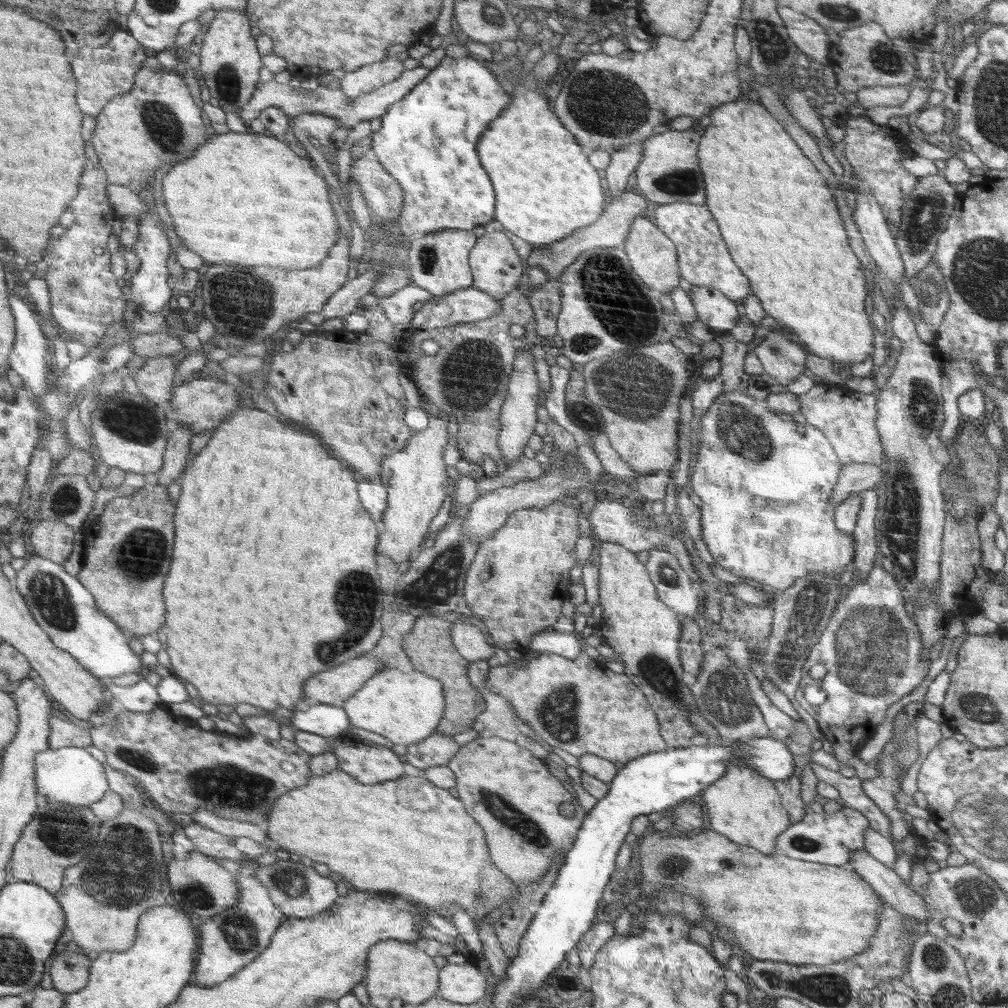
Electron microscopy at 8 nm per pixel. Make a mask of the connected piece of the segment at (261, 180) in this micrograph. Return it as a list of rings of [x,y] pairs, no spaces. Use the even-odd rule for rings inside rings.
[[[233,132],[214,135],[204,148],[200,148],[200,152],[196,152],[196,156],[192,156],[192,160],[184,160],[182,164],[176,164],[172,168],[172,172],[166,176],[164,180],[165,204],[169,210],[169,214],[173,218],[175,224],[175,232],[185,240],[187,248],[193,252],[198,252],[200,256],[204,256],[206,262],[214,264],[242,264],[242,266],[278,266],[278,268],[310,268],[310,266],[318,266],[330,252],[330,248],[336,244],[336,218],[334,212],[328,204],[328,188],[324,178],[320,178],[314,168],[310,166],[308,159],[296,156],[284,142],[276,140],[274,136],[265,136],[263,133],[246,133]]]

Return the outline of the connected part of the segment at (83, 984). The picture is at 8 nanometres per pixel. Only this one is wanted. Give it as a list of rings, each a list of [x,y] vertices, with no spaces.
[[[60,953],[51,966],[53,986],[68,995],[83,991],[91,981],[94,963],[86,954]]]

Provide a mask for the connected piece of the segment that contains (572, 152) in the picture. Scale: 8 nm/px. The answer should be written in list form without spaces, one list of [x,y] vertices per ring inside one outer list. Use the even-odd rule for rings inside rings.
[[[522,69],[508,70],[514,85],[512,100],[499,118],[494,119],[492,128],[484,132],[484,140],[480,140],[480,160],[484,160],[491,180],[496,180],[496,220],[534,248],[544,248],[566,238],[574,230],[594,223],[605,211],[606,200],[600,186],[601,176],[586,160],[584,146],[576,141],[575,134],[563,125],[563,121],[558,120],[559,116],[548,106],[548,100],[538,94],[538,90],[530,90],[524,85],[526,73]]]

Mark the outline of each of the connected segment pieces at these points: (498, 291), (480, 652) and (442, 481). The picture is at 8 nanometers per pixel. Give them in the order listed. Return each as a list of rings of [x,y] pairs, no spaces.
[[[502,231],[485,232],[478,239],[471,250],[470,265],[474,273],[471,286],[498,300],[516,288],[524,272],[516,250]]]
[[[457,620],[453,623],[455,629],[452,631],[452,640],[455,648],[468,660],[473,663],[494,656],[493,646],[488,637],[476,626],[470,623]]]
[[[428,416],[428,422],[427,429],[412,435],[406,447],[382,460],[380,482],[387,490],[387,507],[381,518],[380,554],[390,556],[398,563],[407,564],[410,552],[422,544],[424,534],[428,532],[432,518],[438,514],[446,498],[446,488],[450,485],[442,462],[450,434],[446,434],[446,424],[442,420]]]

